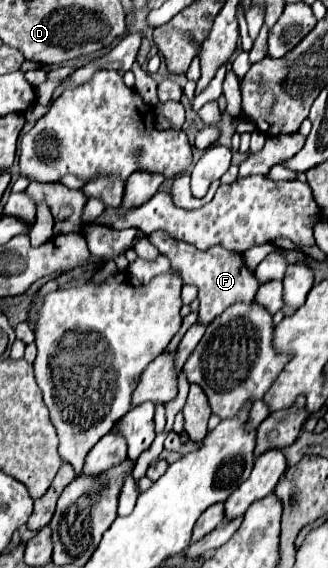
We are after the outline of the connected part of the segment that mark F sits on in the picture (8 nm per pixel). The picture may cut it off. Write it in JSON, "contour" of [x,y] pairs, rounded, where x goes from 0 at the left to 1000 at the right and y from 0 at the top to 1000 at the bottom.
{"contour":[[[473,407],[454,414],[454,424],[485,438],[485,445],[509,449],[521,460],[527,477],[540,477],[558,491],[558,498],[601,502],[607,509],[607,565],[619,572],[637,572],[662,555],[674,555],[704,533],[723,530],[768,532],[790,509],[793,500],[768,479],[738,461],[732,445],[686,442],[680,435],[643,435],[631,442],[607,442],[576,428],[552,428],[527,421],[503,407]]]}

